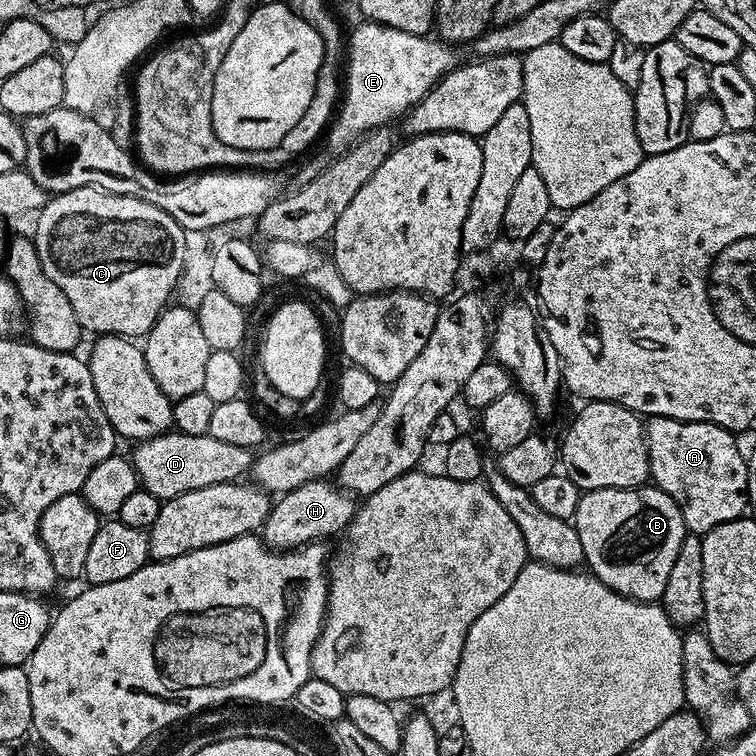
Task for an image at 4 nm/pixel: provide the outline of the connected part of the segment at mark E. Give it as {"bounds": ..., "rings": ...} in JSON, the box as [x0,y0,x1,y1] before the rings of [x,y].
{"bounds":[326,22,458,154],"rings":[[[360,22],[356,29],[352,32],[352,37],[347,37],[346,40],[346,68],[348,64],[348,74],[346,70],[346,79],[342,84],[342,103],[338,108],[338,115],[331,121],[330,127],[326,132],[326,140],[328,138],[328,144],[333,148],[333,153],[339,154],[346,149],[351,148],[353,144],[356,143],[360,137],[365,136],[368,132],[374,131],[376,128],[383,128],[385,126],[391,125],[394,120],[403,117],[405,114],[411,112],[412,107],[422,99],[422,97],[436,85],[439,80],[447,74],[447,72],[453,72],[456,67],[458,67],[458,59],[456,60],[457,49],[453,45],[439,39],[433,38],[431,35],[427,36],[415,36],[414,34],[406,34],[406,30],[394,30],[390,26],[385,24],[373,24],[371,22]]]}

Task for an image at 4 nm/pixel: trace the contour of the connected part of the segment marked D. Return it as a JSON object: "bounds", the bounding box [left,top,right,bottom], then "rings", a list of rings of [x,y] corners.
{"bounds":[130,430,254,502],"rings":[[[175,430],[141,440],[133,448],[136,449],[130,453],[130,461],[136,468],[139,483],[162,502],[190,490],[202,490],[202,486],[239,481],[251,473],[254,459],[253,449],[246,446],[234,446],[231,442],[218,442],[213,436],[182,434]]]}

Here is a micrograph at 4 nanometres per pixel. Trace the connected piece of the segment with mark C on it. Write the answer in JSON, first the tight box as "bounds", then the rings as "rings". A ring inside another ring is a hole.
{"bounds":[34,188,189,338],"rings":[[[79,188],[78,190],[70,190],[69,192],[57,192],[45,202],[43,210],[35,213],[34,221],[35,220],[36,233],[34,233],[34,239],[36,242],[36,253],[42,262],[42,270],[46,270],[46,274],[50,274],[51,280],[58,285],[58,290],[62,290],[62,294],[66,294],[66,299],[69,300],[70,306],[74,306],[74,314],[78,314],[78,322],[80,323],[81,329],[83,329],[85,333],[92,332],[91,334],[103,334],[105,336],[126,336],[129,338],[143,338],[147,336],[149,330],[154,326],[156,319],[160,317],[160,313],[163,312],[165,308],[169,307],[170,300],[168,300],[168,298],[171,296],[172,291],[175,290],[176,283],[180,280],[180,275],[184,272],[184,259],[188,256],[189,240],[184,227],[174,218],[170,218],[170,214],[158,210],[158,206],[150,206],[150,202],[142,202],[138,198],[130,198],[129,196],[123,196],[122,194],[110,194],[109,192],[103,192],[100,188]]]}

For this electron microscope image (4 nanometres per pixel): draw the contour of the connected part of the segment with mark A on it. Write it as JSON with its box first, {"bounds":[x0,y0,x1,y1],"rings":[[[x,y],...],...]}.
{"bounds":[646,416,749,534],"rings":[[[653,416],[647,421],[646,435],[648,438],[648,471],[650,480],[655,487],[661,488],[666,494],[670,494],[670,498],[674,498],[674,502],[682,510],[682,518],[684,519],[684,527],[689,533],[703,534],[714,530],[714,526],[718,526],[722,522],[730,522],[731,520],[741,519],[745,515],[746,510],[749,511],[748,503],[748,461],[745,453],[740,453],[740,448],[736,445],[737,437],[729,432],[727,428],[718,426],[717,424],[707,424],[706,422],[690,422],[689,420],[675,420],[674,418],[666,418],[665,416]]]}

